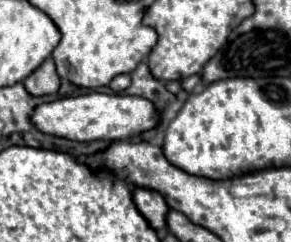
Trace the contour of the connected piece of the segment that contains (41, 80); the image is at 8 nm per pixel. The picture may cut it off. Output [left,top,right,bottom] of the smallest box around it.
[23,57,61,97]

